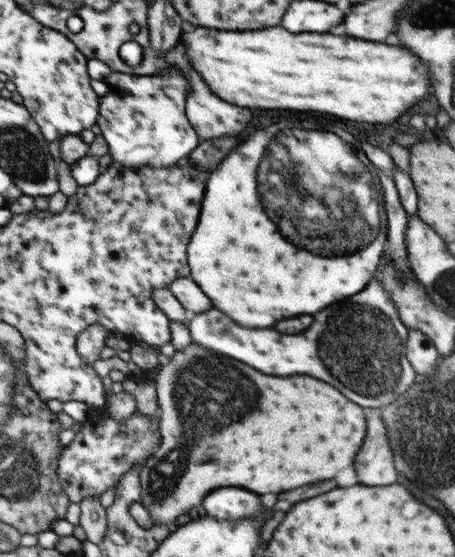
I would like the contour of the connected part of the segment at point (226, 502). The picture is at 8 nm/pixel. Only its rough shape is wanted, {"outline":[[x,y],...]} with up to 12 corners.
{"outline":[[220,487],[204,496],[208,516],[236,520],[260,509],[242,487]]}

